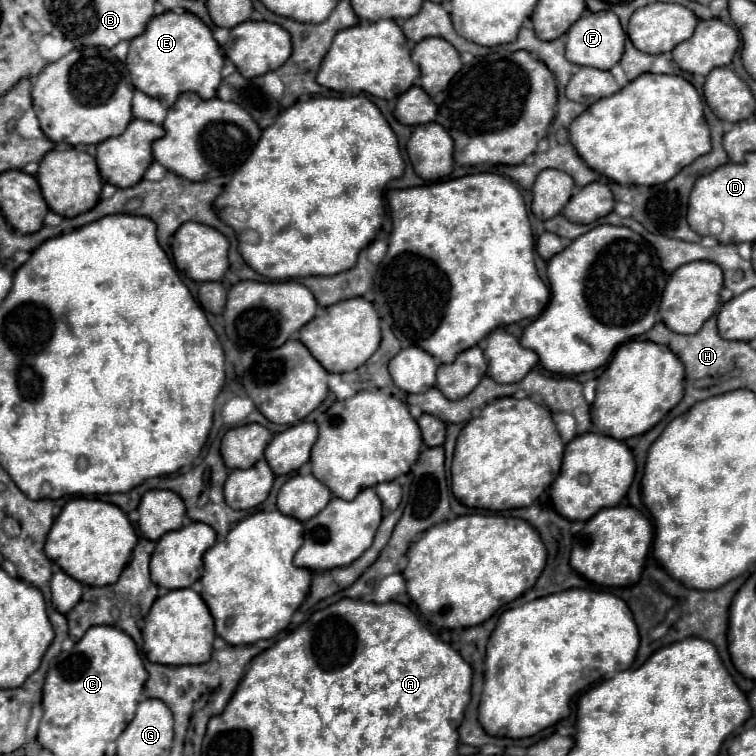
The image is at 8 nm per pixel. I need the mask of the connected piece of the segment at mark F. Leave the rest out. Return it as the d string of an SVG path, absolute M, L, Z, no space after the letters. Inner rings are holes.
M596 12L590 16L582 16L570 26L570 32L566 32L566 58L578 66L610 70L622 58L624 40L626 34L620 26L618 16L614 16L614 12Z

